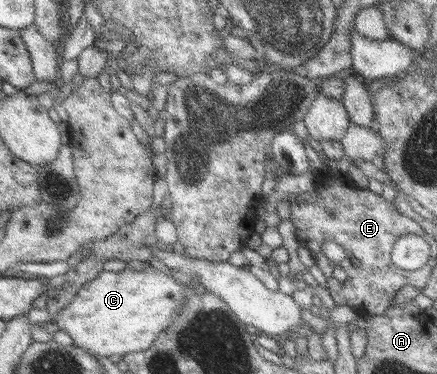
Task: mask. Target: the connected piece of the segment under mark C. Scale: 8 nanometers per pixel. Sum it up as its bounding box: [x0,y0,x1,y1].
[54,268,186,358]

